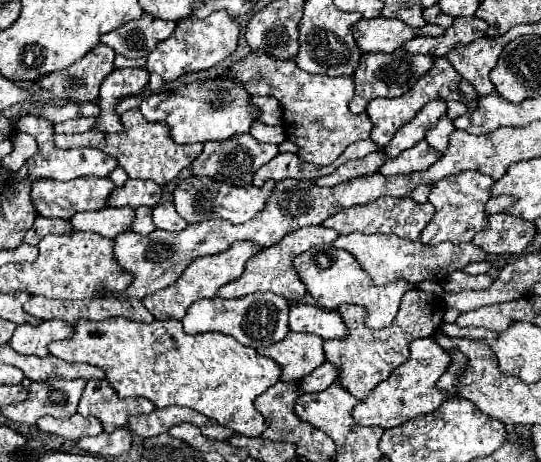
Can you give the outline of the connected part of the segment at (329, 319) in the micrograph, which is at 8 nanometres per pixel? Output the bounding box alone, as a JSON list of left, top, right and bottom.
[289,303,347,339]

